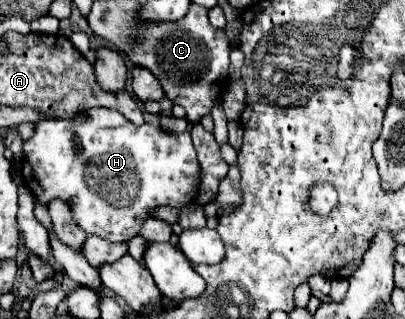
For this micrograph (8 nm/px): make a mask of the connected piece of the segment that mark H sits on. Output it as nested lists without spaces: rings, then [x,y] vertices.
[[[87,108],[69,120],[41,120],[35,124],[33,136],[23,144],[21,176],[43,204],[53,198],[67,200],[75,222],[85,232],[111,242],[127,242],[137,236],[141,222],[155,206],[181,208],[193,202],[191,196],[195,196],[199,186],[199,162],[189,132],[169,134],[153,124],[135,126],[111,108]]]

